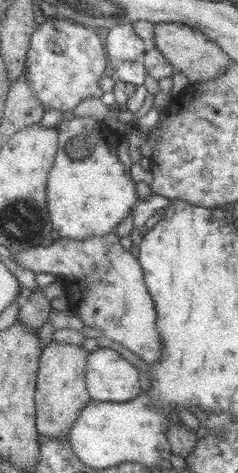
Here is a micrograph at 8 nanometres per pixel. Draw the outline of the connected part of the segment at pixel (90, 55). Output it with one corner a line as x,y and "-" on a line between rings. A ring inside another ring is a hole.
52,17
36,26
30,38
26,78
44,111
72,112
86,98
101,98
103,91
98,80
105,76
105,66
110,62
104,42
95,29
89,30
70,20
60,21

